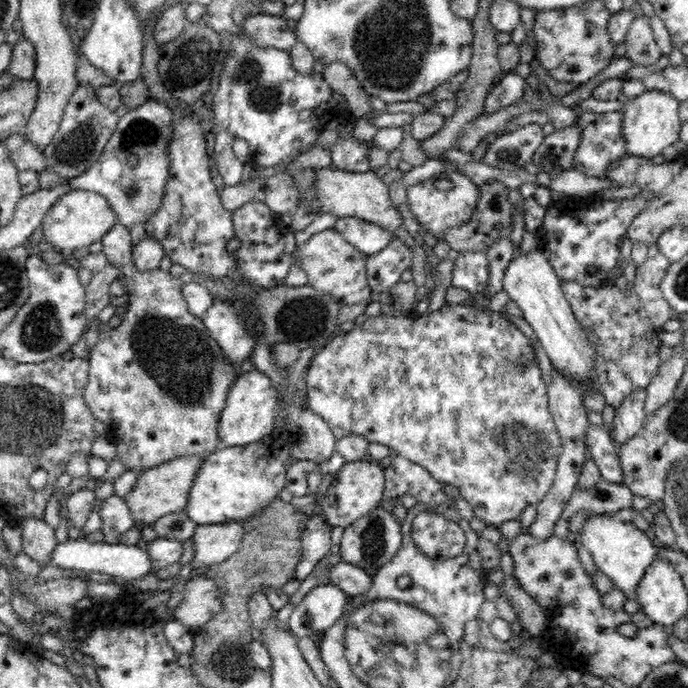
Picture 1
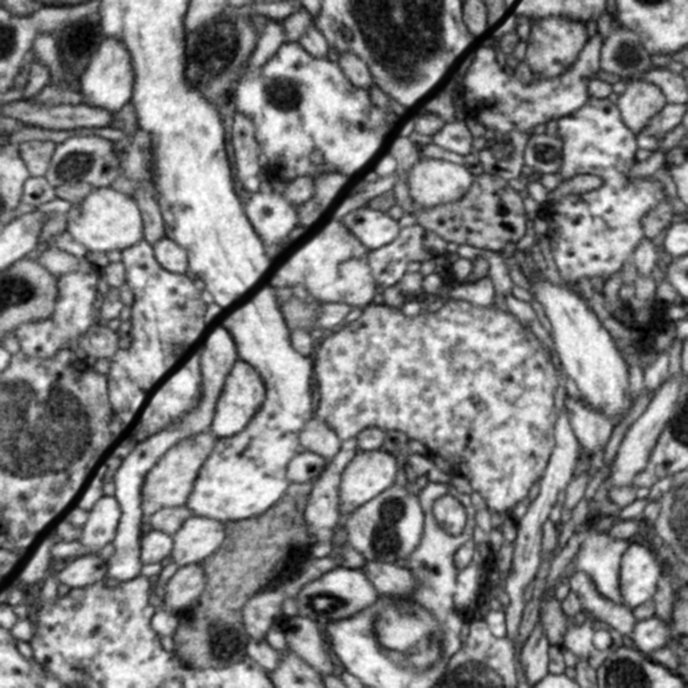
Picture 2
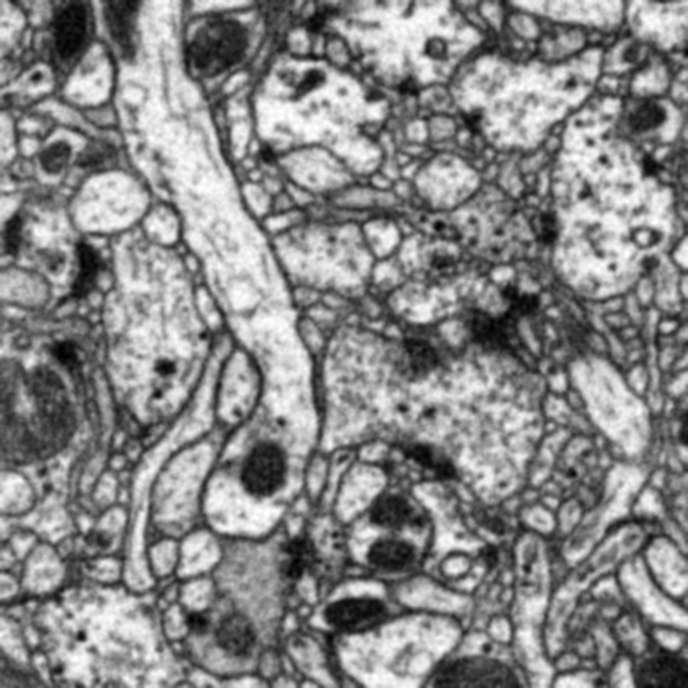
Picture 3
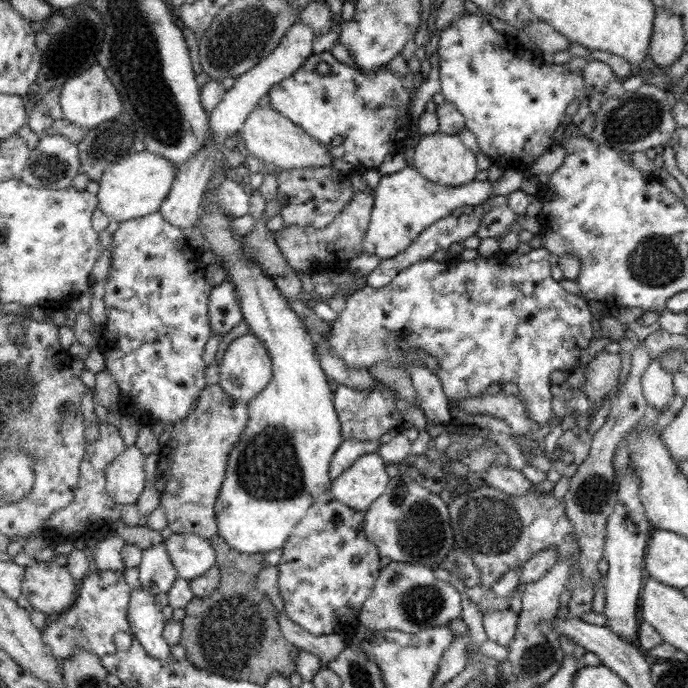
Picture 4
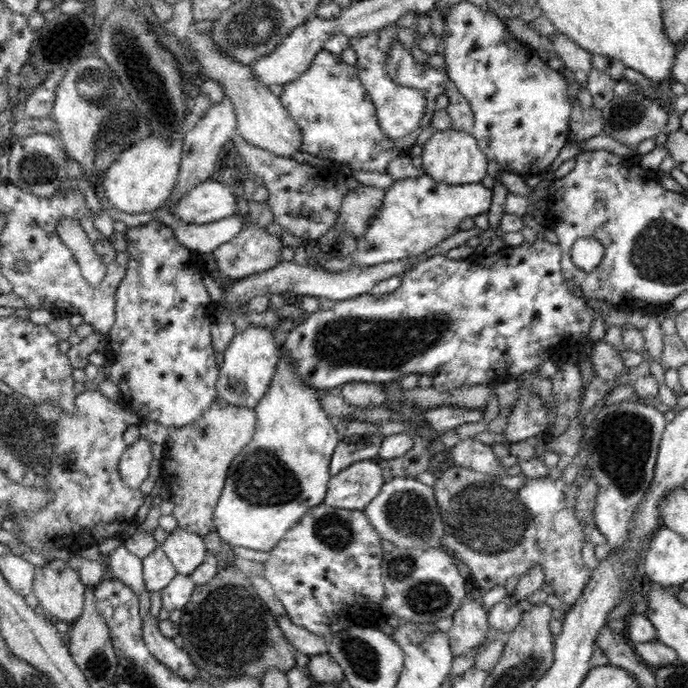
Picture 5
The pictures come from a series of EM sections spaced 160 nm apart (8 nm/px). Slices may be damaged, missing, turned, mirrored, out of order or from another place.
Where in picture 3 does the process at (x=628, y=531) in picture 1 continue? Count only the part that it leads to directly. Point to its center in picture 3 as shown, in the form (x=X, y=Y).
(x=635, y=581)

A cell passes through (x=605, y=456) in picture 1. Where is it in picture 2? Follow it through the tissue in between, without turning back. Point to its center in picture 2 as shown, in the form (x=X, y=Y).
(x=592, y=430)

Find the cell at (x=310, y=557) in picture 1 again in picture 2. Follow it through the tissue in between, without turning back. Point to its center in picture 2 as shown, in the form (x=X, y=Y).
(x=324, y=507)

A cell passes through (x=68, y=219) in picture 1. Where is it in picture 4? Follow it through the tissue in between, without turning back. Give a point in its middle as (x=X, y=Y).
(x=139, y=186)

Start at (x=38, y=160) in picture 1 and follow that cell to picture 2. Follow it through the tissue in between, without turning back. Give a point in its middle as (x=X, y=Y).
(x=38, y=154)

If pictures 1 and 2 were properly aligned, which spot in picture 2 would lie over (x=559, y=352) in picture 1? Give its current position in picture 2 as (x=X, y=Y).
(x=568, y=344)

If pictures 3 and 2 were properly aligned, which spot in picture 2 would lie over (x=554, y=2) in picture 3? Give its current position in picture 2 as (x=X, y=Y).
(x=545, y=6)

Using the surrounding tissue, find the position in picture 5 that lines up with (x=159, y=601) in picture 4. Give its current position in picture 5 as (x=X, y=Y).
(x=161, y=595)

